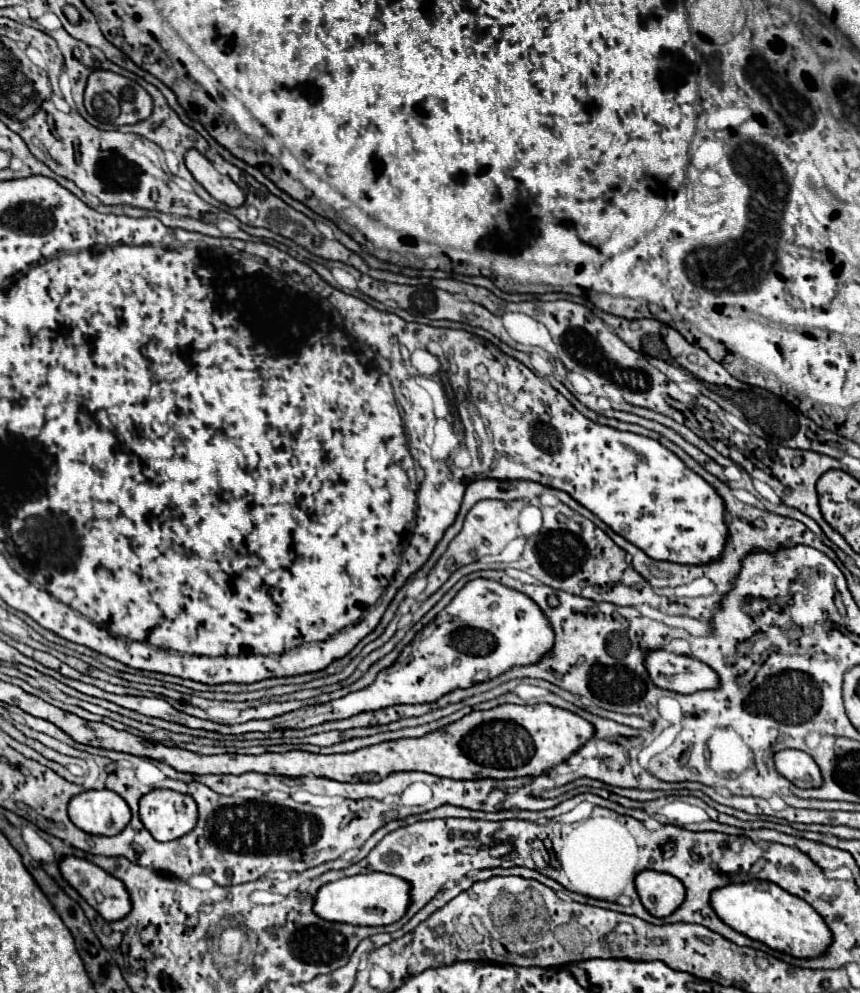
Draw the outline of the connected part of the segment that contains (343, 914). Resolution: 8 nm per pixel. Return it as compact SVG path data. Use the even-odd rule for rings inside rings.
M365 873L323 885L315 895L313 911L327 921L349 923L359 927L381 927L399 921L407 913L409 903L411 885L405 879L387 873Z

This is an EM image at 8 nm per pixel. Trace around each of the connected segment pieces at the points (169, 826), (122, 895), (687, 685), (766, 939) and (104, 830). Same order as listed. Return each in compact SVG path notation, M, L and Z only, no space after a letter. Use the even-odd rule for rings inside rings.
M153 789L139 799L139 817L155 841L173 841L195 827L197 805L191 795Z
M65 857L59 867L71 887L75 887L103 919L119 921L131 913L131 895L127 895L123 883L107 875L101 867L95 867L95 863L79 857Z
M659 649L647 653L645 667L657 687L675 693L689 695L695 691L719 687L719 675L695 657L685 657Z
M769 881L729 883L711 893L711 905L719 919L723 919L735 931L797 959L815 959L823 955L833 943L831 929L807 901L783 891Z
M83 791L69 801L69 819L89 835L117 835L121 833L131 811L127 803L113 791Z

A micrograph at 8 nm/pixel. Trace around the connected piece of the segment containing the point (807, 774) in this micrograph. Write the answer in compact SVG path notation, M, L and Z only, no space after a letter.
M797 749L779 751L775 755L775 767L785 779L789 779L793 785L801 789L813 789L823 785L819 765L811 759L811 755L803 751L797 751Z

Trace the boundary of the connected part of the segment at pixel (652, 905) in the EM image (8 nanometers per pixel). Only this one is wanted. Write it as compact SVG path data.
M643 871L635 879L643 907L655 917L667 917L685 901L685 887L669 873Z

